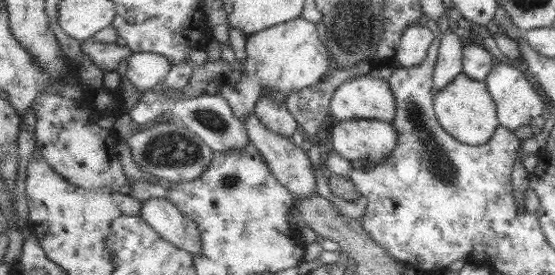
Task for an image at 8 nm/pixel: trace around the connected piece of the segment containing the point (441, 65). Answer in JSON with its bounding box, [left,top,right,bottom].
[433,29,464,94]

